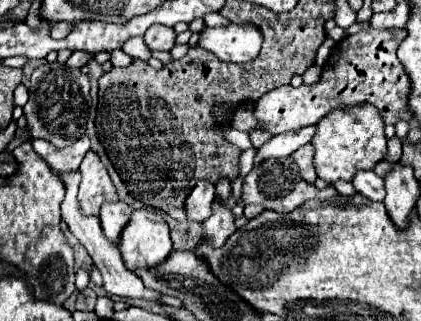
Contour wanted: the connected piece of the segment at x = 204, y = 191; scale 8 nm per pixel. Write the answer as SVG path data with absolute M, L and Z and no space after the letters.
M199 180L185 202L187 220L205 222L211 216L213 198L215 198L215 186L209 180Z

